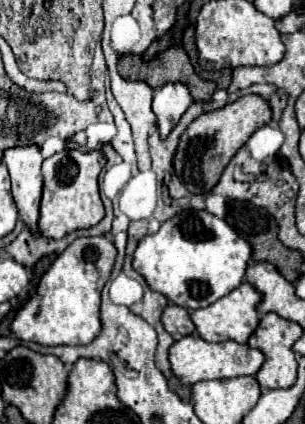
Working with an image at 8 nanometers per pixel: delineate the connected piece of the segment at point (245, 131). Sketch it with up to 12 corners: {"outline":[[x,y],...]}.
{"outline":[[248,94],[200,116],[180,138],[174,170],[208,194],[226,164],[272,118]]}

